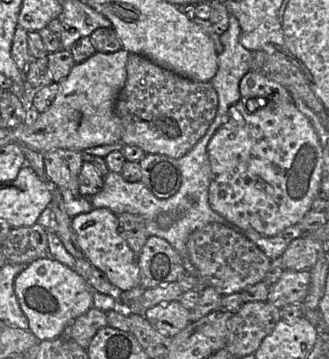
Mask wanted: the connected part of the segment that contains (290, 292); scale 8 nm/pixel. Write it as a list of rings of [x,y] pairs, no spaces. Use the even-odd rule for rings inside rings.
[[[285,270],[279,280],[270,287],[267,301],[278,308],[289,304],[301,304],[307,296],[310,280],[308,270]]]

